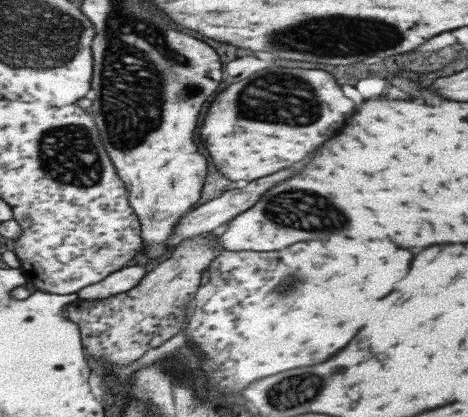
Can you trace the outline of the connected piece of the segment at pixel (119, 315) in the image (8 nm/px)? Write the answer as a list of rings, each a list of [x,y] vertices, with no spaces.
[[[227,224],[179,242],[165,262],[145,274],[135,288],[123,294],[109,296],[103,302],[85,302],[77,298],[71,306],[67,306],[67,318],[79,326],[85,354],[91,354],[103,362],[107,360],[107,364],[127,366],[129,362],[141,358],[147,350],[165,344],[179,330],[183,330],[189,322],[193,298],[201,284],[201,274],[219,254],[217,238],[221,238],[225,230]]]

